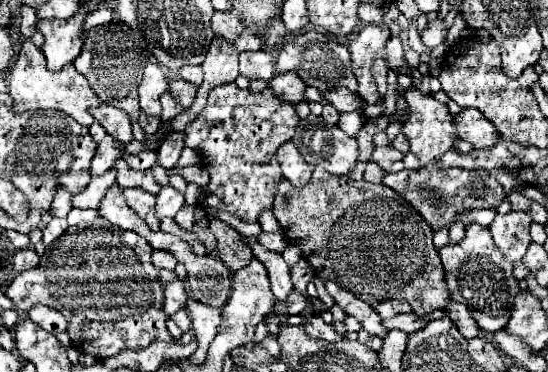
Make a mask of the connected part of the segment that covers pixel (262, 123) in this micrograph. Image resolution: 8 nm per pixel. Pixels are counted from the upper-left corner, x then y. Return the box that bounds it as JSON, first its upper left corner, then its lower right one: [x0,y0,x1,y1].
[185,82,299,222]

